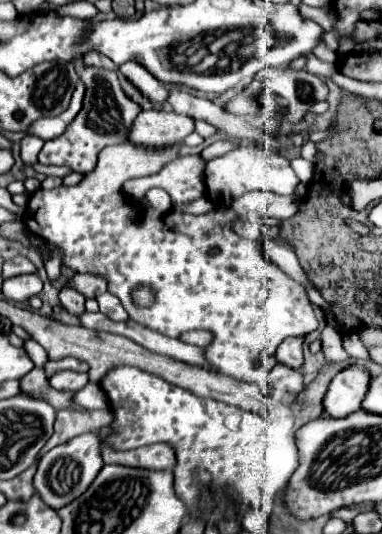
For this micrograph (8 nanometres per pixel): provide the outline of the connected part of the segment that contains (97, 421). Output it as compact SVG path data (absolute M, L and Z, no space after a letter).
M111 407L101 409L101 411L73 411L73 409L63 409L57 411L57 421L55 421L55 433L47 441L47 445L41 449L39 457L45 455L51 447L67 443L69 439L87 433L87 431L97 431L99 427L111 425L113 423L113 411Z

